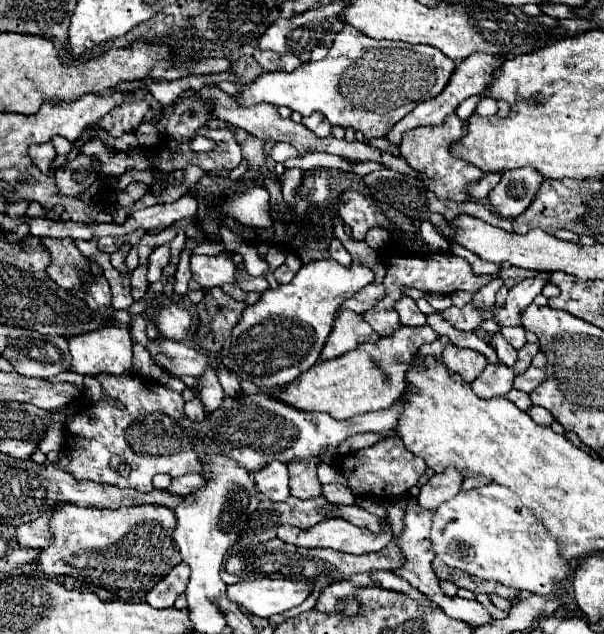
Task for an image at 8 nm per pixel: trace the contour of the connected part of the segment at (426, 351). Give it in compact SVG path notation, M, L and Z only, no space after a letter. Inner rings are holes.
M438 336L438 340L436 342L432 342L432 344L424 344L422 348L420 348L420 358L426 358L426 356L434 356L436 360L440 360L440 350L444 348L448 344L448 338L444 338L444 336Z

